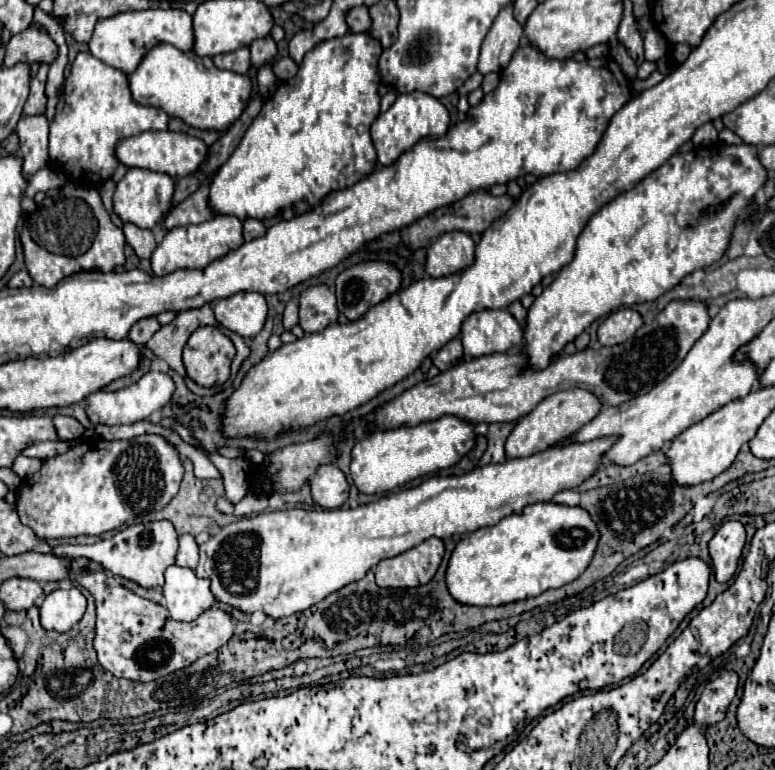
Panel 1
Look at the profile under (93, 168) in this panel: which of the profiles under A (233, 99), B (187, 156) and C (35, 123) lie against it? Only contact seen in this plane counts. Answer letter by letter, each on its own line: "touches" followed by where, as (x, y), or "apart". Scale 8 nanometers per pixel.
A: touches (144, 104)
B: touches (133, 136)
C: touches (47, 144)

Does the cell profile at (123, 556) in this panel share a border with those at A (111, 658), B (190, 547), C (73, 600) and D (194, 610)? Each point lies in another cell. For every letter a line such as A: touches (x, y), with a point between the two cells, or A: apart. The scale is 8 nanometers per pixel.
A: touches (98, 564)
B: touches (177, 549)
C: apart
D: touches (163, 574)

